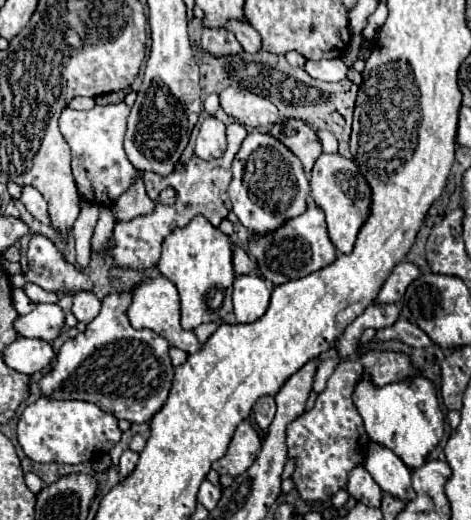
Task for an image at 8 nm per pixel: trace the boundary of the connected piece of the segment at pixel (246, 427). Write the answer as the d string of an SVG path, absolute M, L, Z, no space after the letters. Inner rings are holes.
M243 420L233 434L227 454L221 460L213 462L213 470L219 476L227 474L227 476L237 478L255 462L259 450L261 450L261 438L257 430L253 428L251 422Z

